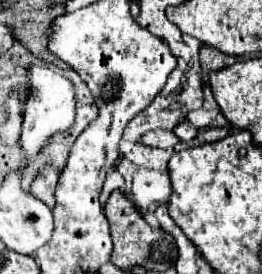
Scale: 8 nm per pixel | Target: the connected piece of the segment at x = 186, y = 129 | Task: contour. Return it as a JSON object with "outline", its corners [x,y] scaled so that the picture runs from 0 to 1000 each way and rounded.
{"outline":[[[702,442],[702,449],[687,449],[687,456],[664,471],[664,485],[672,485],[672,500],[679,500],[687,515],[733,515],[733,507],[756,493],[756,471],[748,471],[725,442]]]}

